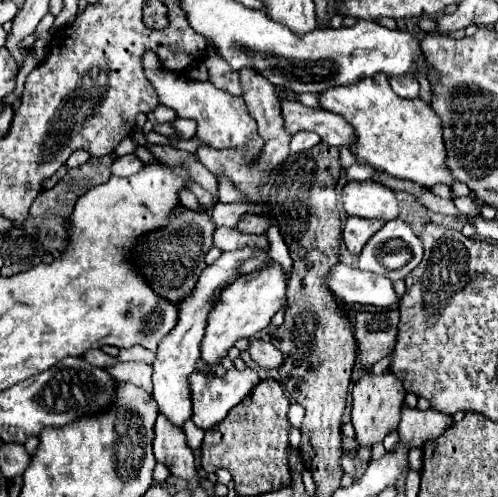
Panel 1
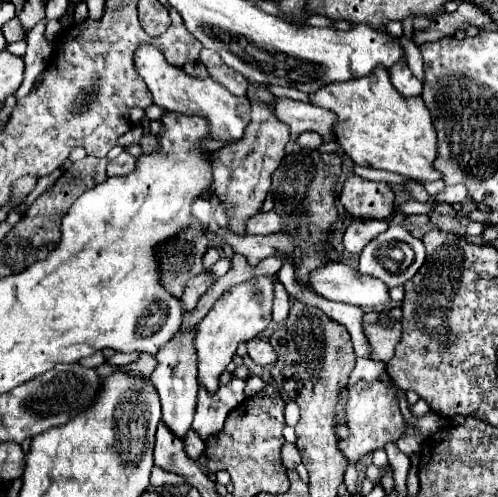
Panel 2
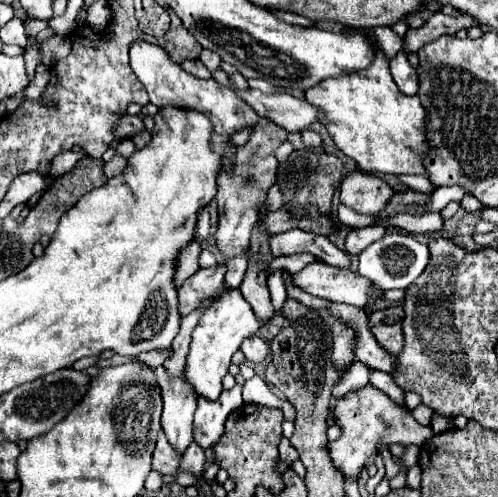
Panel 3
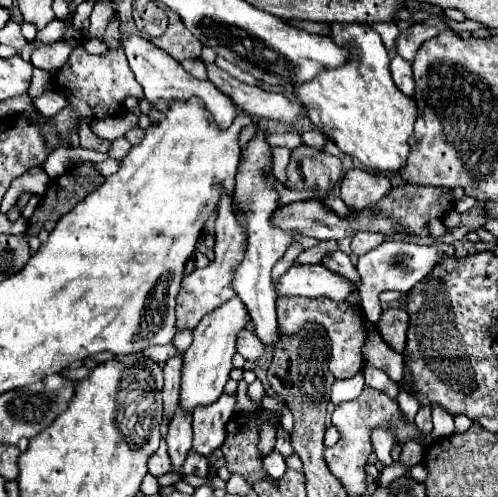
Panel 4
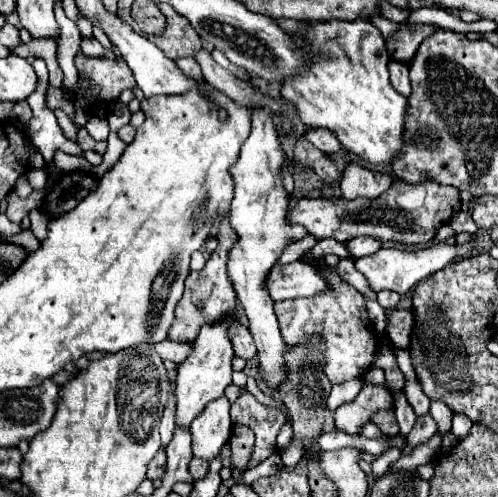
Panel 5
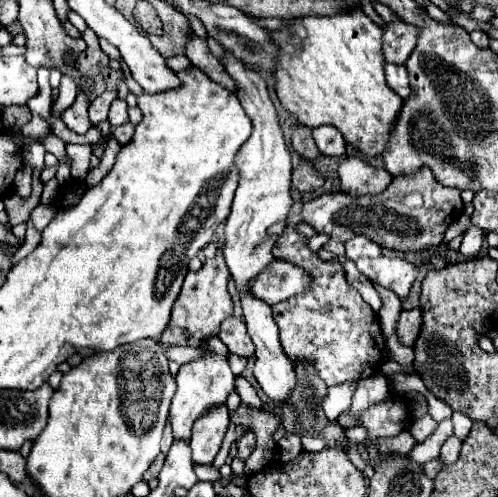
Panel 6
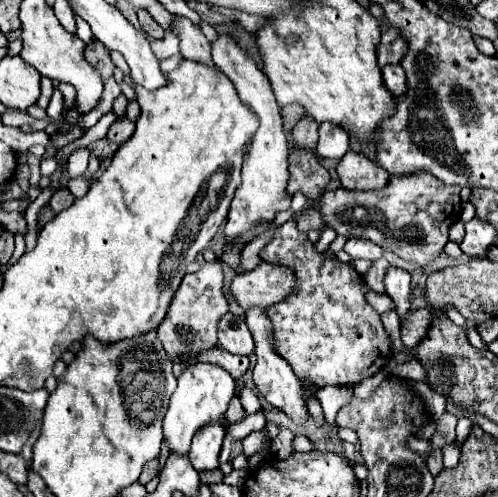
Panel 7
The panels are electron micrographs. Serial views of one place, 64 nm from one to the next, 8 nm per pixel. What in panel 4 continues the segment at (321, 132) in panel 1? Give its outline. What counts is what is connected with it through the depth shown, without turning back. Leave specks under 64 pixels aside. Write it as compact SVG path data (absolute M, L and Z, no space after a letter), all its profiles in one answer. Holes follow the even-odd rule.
M214 62L206 64L206 72L208 72L208 80L216 84L220 92L228 94L234 100L234 104L238 104L238 108L244 108L244 112L248 112L250 116L274 118L292 124L298 120L300 114L304 114L302 104L292 102L284 94L270 94L260 90L258 86L242 84L236 78L232 78L228 72L220 70Z

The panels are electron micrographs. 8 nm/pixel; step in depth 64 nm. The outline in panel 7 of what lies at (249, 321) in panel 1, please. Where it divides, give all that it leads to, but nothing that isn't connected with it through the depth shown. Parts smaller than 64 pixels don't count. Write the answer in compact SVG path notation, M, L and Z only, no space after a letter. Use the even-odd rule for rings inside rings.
M194 364L182 372L182 376L178 378L178 388L170 398L168 412L162 424L164 442L170 454L180 454L180 456L188 454L192 436L198 432L198 428L220 422L224 418L230 398L234 396L234 388L236 388L236 380L224 368L214 364Z

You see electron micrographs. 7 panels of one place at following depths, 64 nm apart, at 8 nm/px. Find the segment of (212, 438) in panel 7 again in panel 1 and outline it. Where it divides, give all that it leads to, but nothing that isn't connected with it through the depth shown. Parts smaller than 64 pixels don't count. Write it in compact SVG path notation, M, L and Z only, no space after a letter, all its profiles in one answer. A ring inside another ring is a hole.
M246 368L246 370L228 370L224 378L216 378L216 376L206 376L202 372L194 372L190 376L190 388L192 388L192 402L194 402L194 414L192 414L192 422L200 428L200 430L212 430L214 424L220 424L220 420L226 418L226 414L244 400L244 396L248 396L248 392L252 392L252 388L260 382L256 370Z

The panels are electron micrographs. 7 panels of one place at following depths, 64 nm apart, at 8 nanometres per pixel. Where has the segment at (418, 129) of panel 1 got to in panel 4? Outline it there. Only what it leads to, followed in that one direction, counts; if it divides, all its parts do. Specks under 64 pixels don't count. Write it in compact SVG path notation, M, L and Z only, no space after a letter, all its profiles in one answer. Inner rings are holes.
M332 22L328 38L344 48L352 48L356 56L340 68L328 68L314 76L310 84L294 84L292 94L306 108L308 120L344 152L354 156L368 170L398 172L410 154L408 136L418 118L416 102L394 88L390 76L390 58L380 34L366 24Z

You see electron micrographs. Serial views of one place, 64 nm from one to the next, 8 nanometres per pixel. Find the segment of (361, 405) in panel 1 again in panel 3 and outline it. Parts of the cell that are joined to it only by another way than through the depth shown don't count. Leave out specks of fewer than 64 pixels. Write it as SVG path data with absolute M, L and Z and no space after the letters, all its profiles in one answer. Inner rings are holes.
M364 386L358 392L348 394L346 398L338 400L334 408L334 422L340 426L342 436L340 440L330 444L330 458L332 464L342 472L346 480L358 480L362 468L368 464L370 456L376 454L378 444L416 444L422 446L426 440L434 436L432 428L420 426L414 416L392 402L382 390L374 386Z

